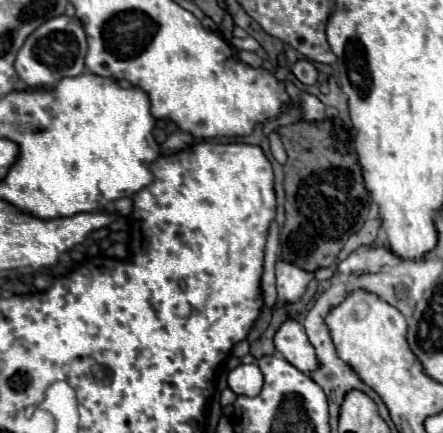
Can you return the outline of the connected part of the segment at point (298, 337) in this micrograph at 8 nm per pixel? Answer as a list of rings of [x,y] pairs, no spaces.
[[[286,319],[280,325],[274,335],[274,347],[286,361],[304,373],[310,373],[318,367],[314,347],[306,337],[304,327],[296,319]]]

